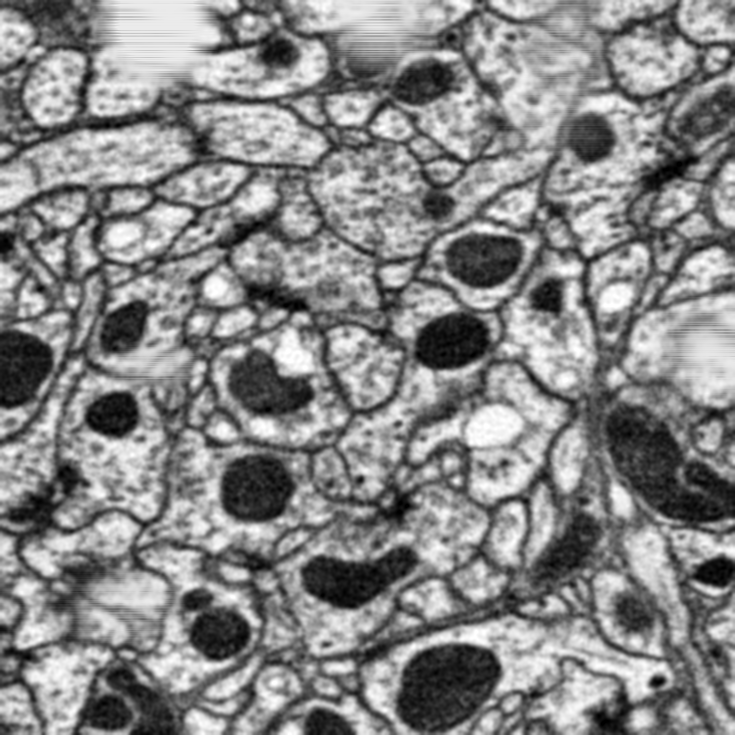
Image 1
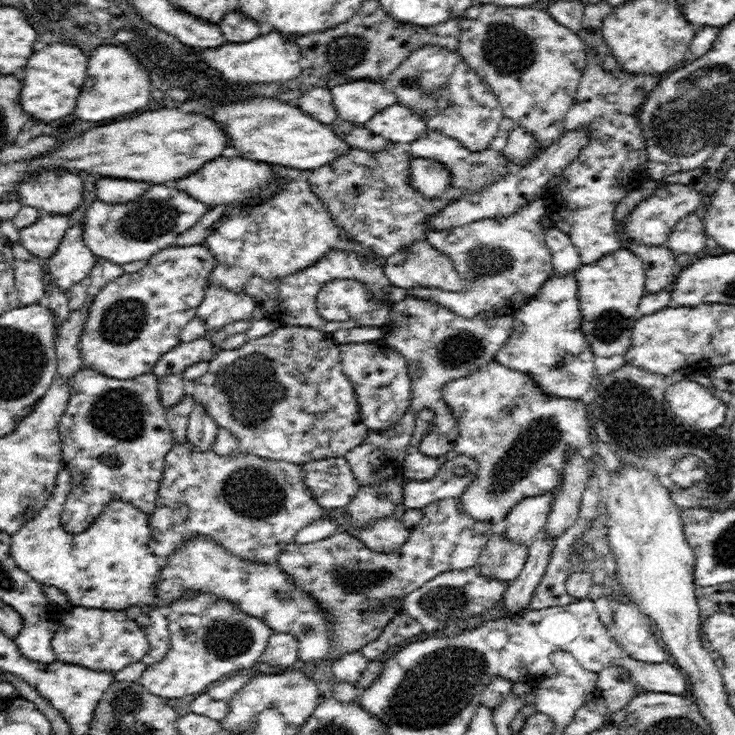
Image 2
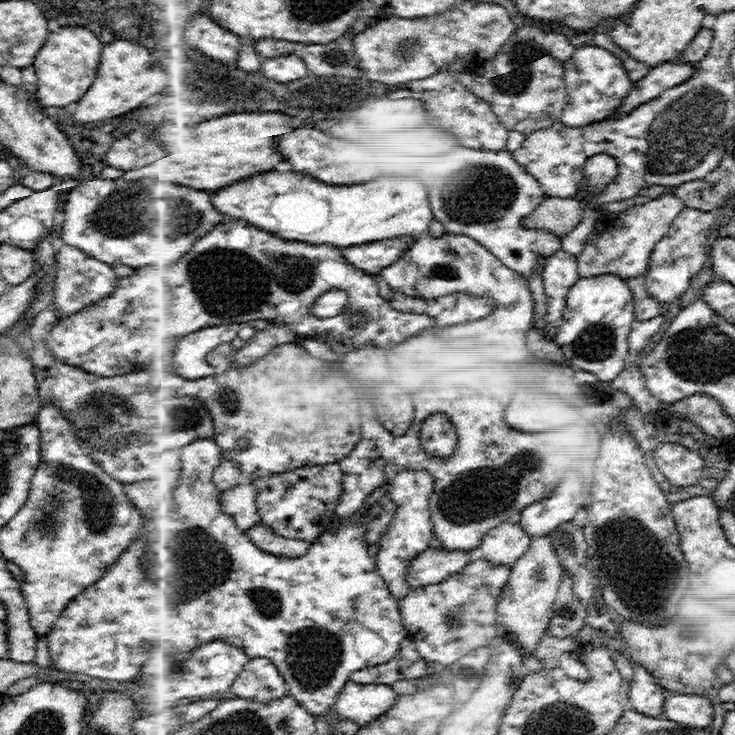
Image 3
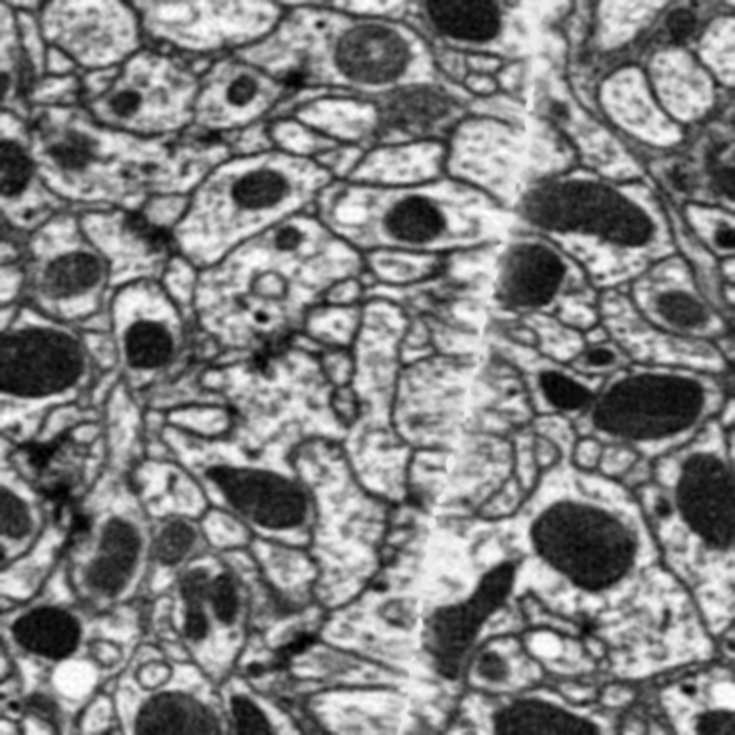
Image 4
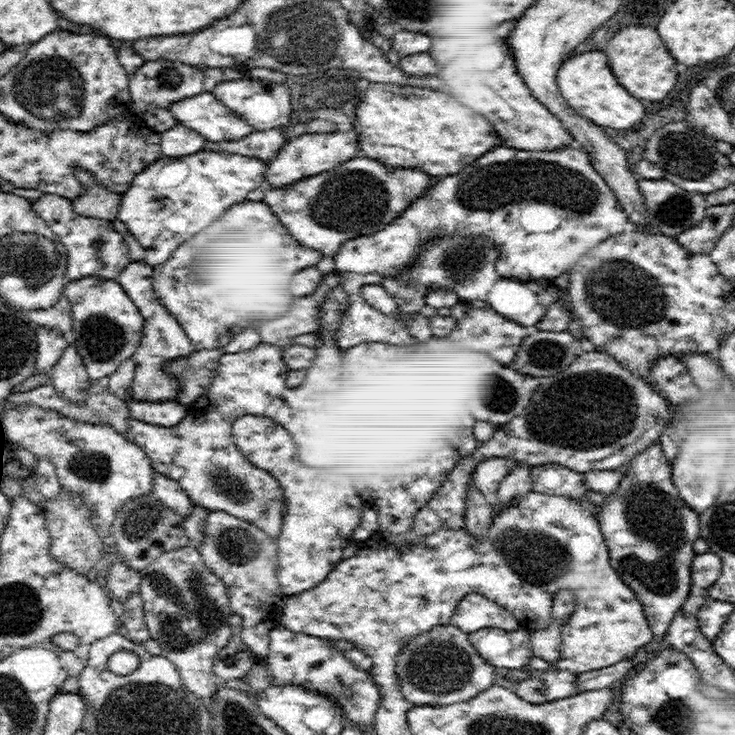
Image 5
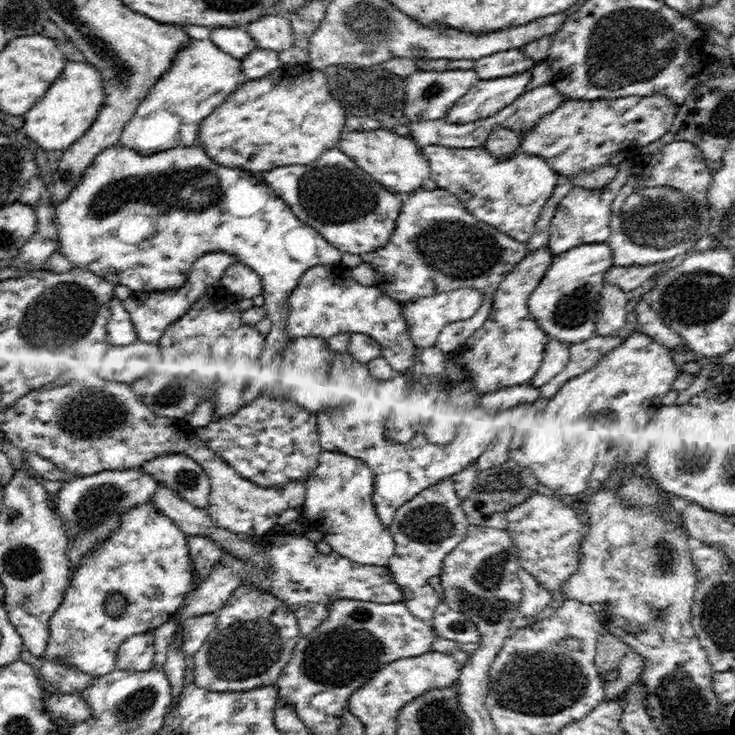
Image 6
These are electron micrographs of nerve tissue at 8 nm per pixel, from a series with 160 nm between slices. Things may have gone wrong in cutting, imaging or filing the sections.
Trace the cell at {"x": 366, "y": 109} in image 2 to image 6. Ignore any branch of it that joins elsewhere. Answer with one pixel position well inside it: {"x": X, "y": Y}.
{"x": 427, "y": 95}

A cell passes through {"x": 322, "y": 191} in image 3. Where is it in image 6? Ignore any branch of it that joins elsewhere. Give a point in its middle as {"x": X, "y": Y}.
{"x": 334, "y": 197}

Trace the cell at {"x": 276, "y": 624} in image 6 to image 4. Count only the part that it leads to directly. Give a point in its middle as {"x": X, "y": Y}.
{"x": 502, "y": 667}

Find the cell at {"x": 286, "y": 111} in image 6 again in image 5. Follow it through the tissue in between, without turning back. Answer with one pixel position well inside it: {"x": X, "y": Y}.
{"x": 402, "y": 126}

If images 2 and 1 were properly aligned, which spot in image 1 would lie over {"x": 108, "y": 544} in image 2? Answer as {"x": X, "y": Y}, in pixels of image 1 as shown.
{"x": 104, "y": 542}

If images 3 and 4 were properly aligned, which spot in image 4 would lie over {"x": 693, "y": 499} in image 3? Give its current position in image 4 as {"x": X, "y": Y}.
{"x": 54, "y": 502}

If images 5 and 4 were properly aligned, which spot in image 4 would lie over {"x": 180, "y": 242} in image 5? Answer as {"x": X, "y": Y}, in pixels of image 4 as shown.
{"x": 224, "y": 246}

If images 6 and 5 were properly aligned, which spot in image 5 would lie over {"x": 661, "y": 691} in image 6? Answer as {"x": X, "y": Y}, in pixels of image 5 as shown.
{"x": 33, "y": 725}

